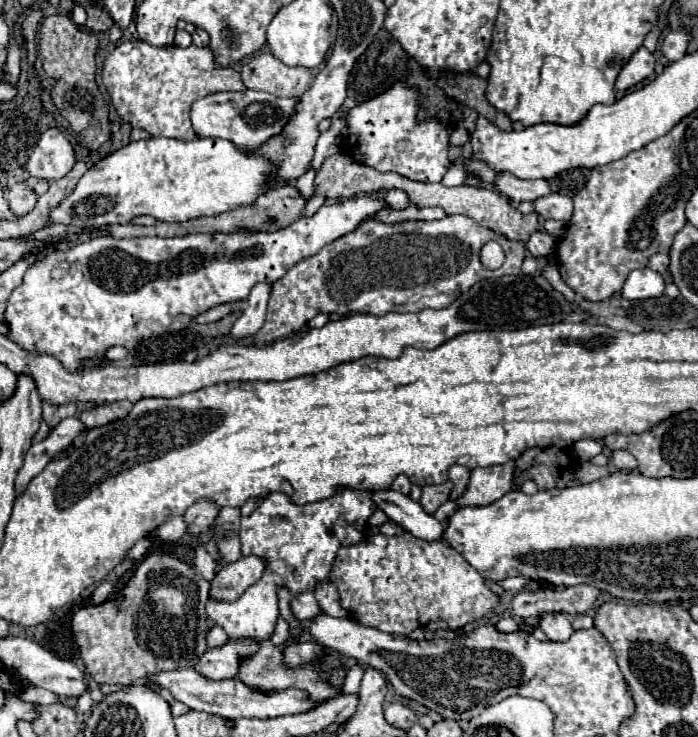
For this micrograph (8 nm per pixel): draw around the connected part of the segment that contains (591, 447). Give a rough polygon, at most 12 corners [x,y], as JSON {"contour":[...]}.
{"contour":[[578,440],[572,446],[578,460],[590,460],[602,452],[596,440]]}

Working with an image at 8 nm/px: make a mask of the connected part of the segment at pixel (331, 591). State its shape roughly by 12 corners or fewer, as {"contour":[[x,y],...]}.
{"contour":[[318,582],[314,592],[322,612],[346,618],[334,584]]}

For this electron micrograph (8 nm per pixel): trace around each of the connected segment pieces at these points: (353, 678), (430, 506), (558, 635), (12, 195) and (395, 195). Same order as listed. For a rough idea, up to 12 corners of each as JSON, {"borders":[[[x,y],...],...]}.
{"borders":[[[352,666],[342,692],[358,694],[364,666]],[[450,482],[422,486],[420,506],[434,514],[450,496]],[[560,612],[542,614],[540,628],[552,642],[566,642],[574,632]],[[24,182],[6,190],[10,212],[20,218],[34,208],[36,194]],[[388,190],[384,200],[396,210],[410,204],[402,190]]]}

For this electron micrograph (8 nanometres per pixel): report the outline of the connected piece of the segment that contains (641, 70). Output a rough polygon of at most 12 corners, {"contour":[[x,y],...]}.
{"contour":[[646,48],[618,74],[616,90],[626,92],[654,74],[654,56]]}

